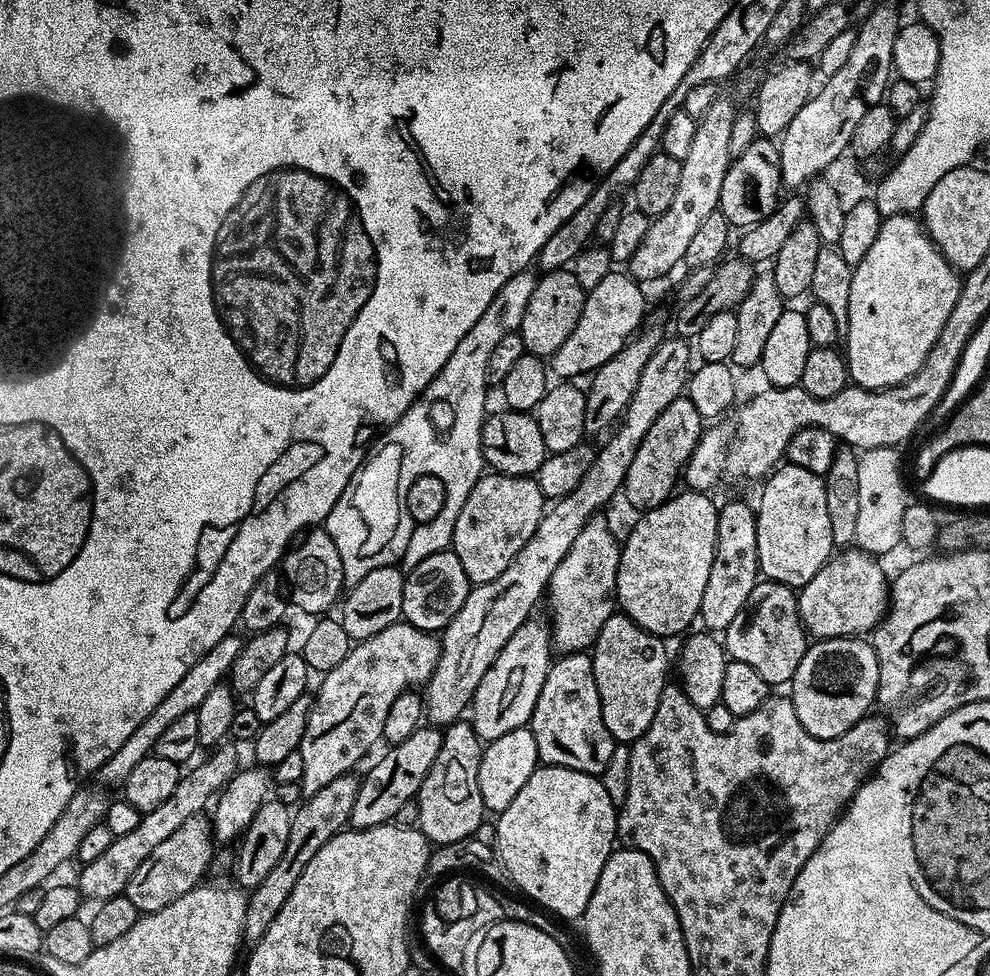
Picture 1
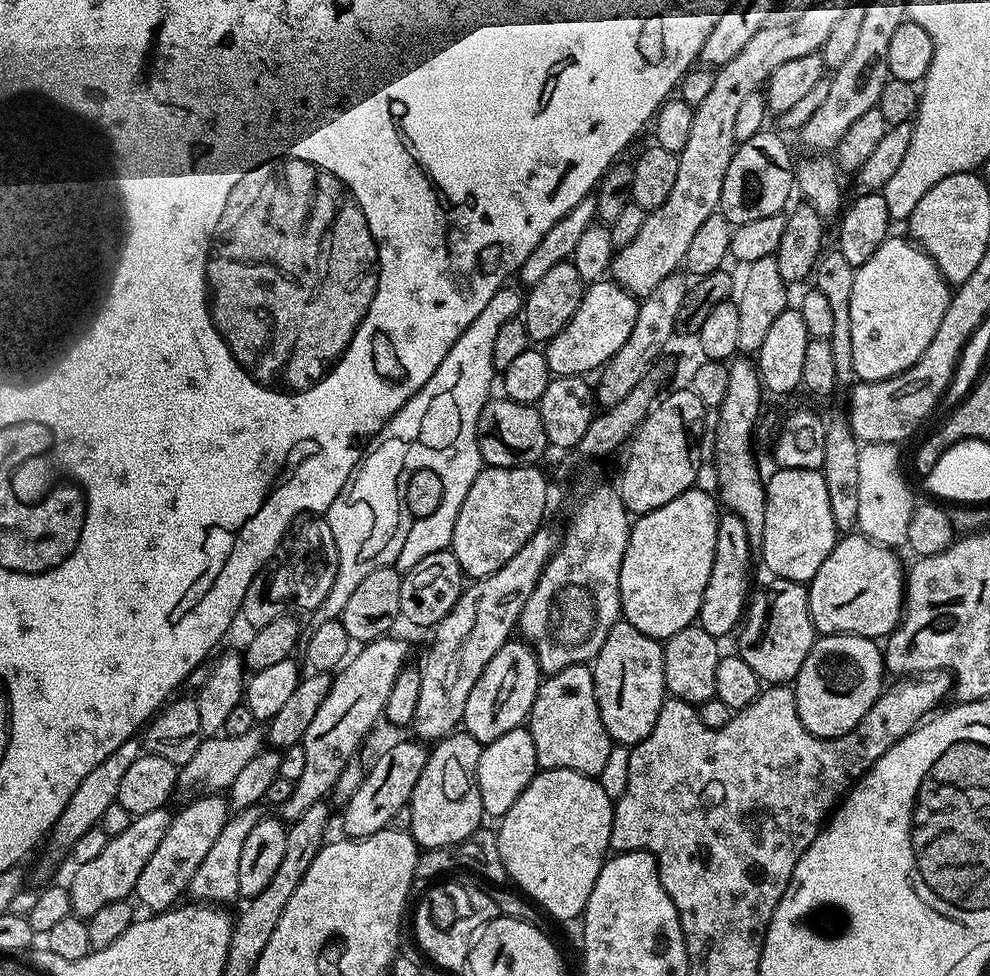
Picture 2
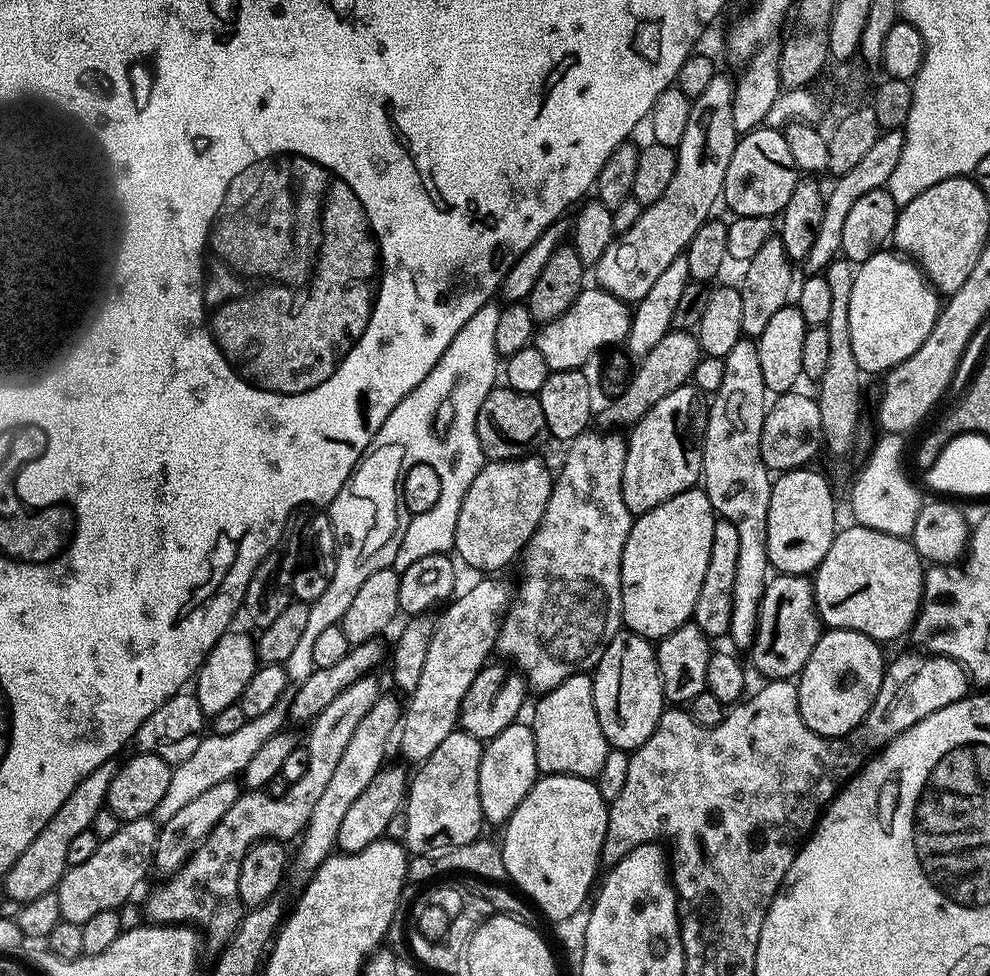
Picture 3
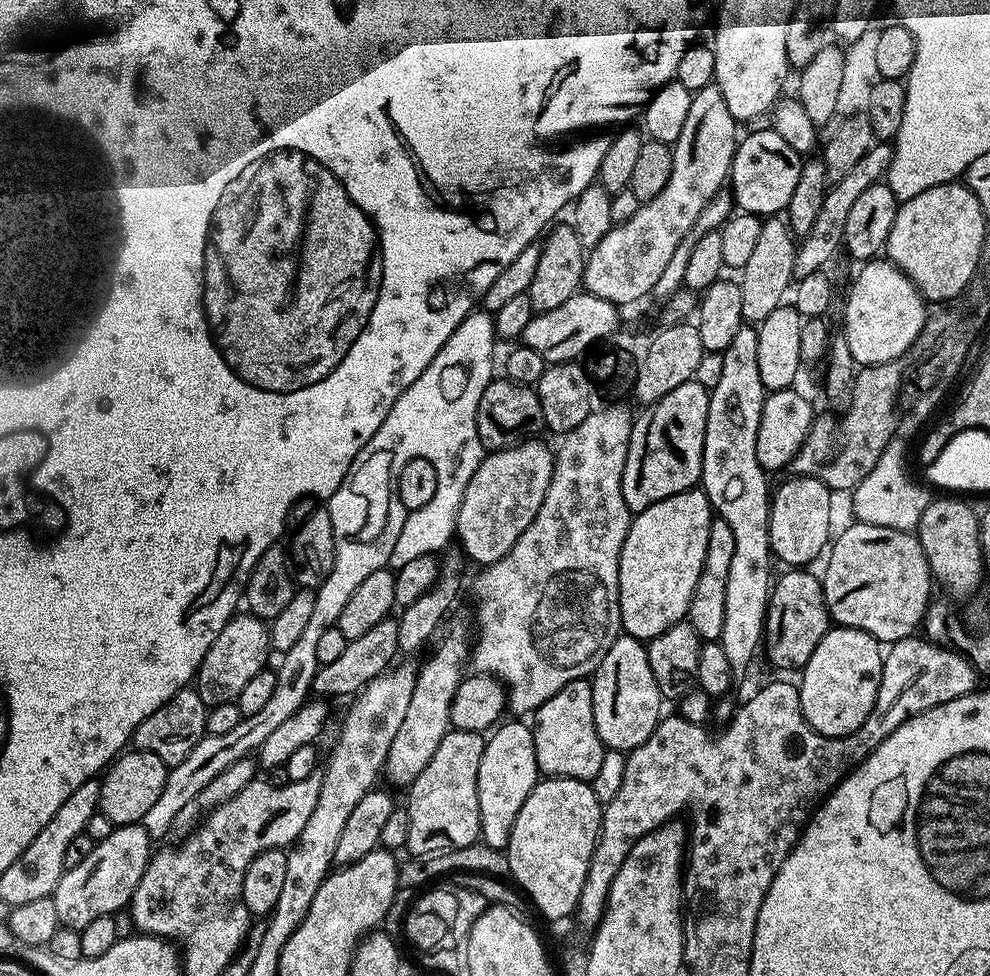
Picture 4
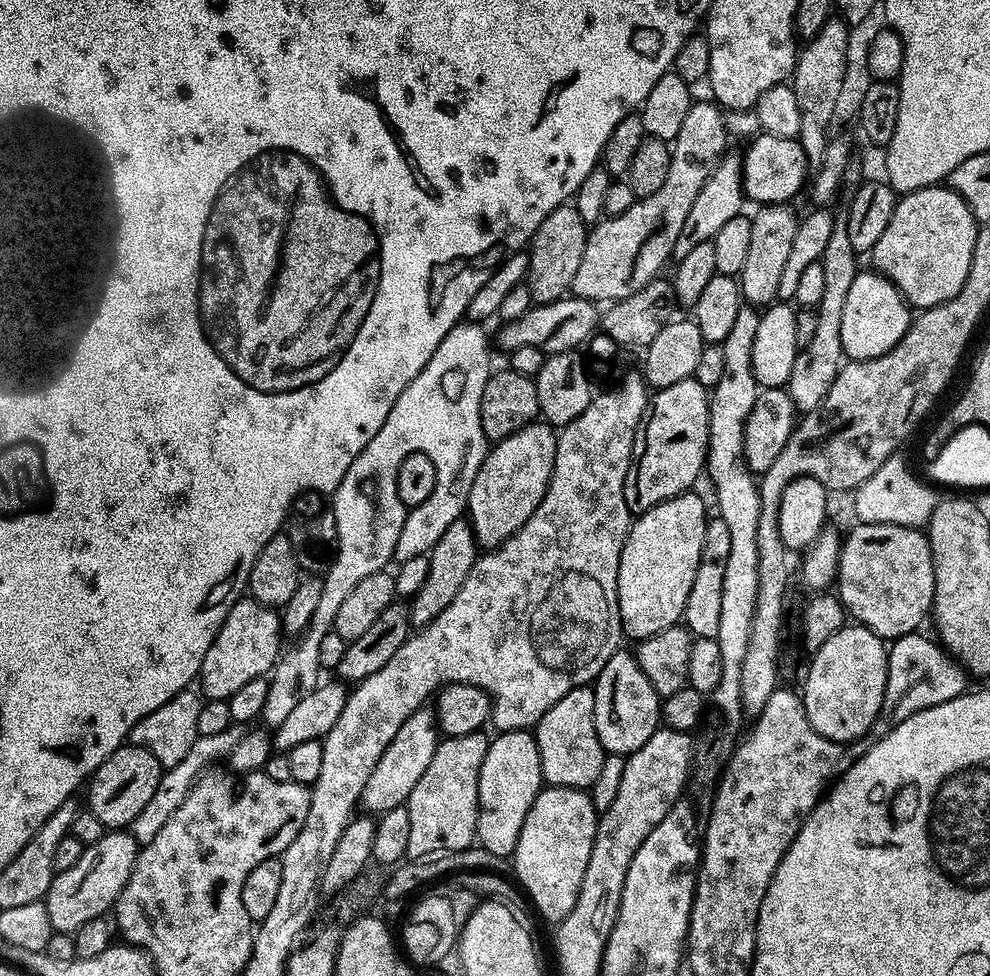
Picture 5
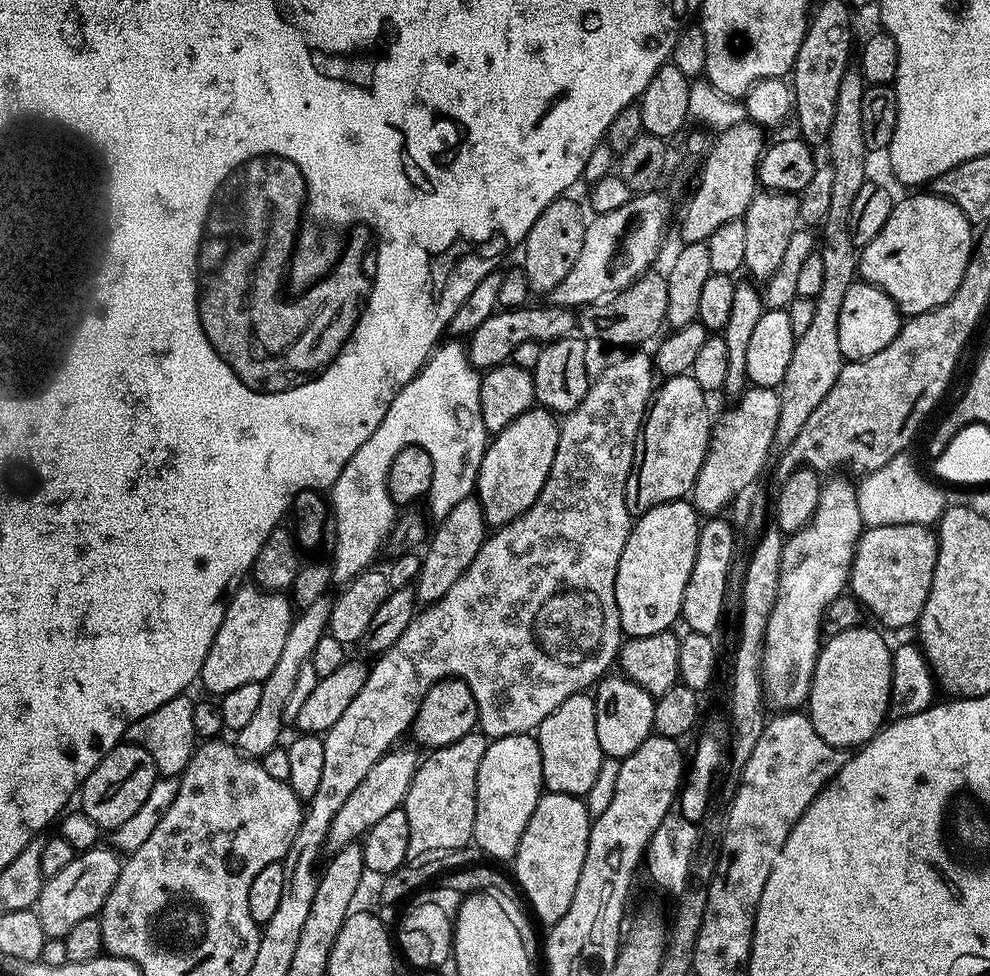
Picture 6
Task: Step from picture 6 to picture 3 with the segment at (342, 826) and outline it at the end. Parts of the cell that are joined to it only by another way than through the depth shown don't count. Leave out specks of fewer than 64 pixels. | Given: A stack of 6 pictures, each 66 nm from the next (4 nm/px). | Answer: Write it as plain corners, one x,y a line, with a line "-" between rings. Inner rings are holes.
480,578
473,588
461,591
443,609
444,617
439,617
432,645
426,652
422,678
418,678
418,686
410,693
408,709
405,707
402,712
398,740
400,736
405,761
428,760
443,740
457,731
462,702
476,675
489,663
488,655
493,655
496,647
502,617
514,599
513,585
511,588
506,581
496,579
500,578

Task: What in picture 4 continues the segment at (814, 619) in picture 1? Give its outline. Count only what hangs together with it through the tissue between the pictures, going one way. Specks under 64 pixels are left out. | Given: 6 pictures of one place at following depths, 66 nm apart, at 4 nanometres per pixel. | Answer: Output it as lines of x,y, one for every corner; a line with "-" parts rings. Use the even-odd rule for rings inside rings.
852,522
852,525
838,536
831,541
830,551
826,556
828,565
825,566
824,572
822,571
824,605
828,607
829,617
841,628
860,628
888,646
896,640
913,635
923,625
928,605
934,599
932,568
926,562
926,554
915,531
903,532
890,526

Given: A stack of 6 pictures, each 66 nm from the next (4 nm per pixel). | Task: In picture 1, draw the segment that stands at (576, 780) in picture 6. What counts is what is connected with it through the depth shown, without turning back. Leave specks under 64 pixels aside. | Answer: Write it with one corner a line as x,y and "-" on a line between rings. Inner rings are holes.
587,651
570,652
553,659
546,682
542,682
542,694
538,694
530,727
534,742
538,742
541,765
569,768
591,776
600,776
610,766
617,741
606,730
606,722
602,722
598,686

